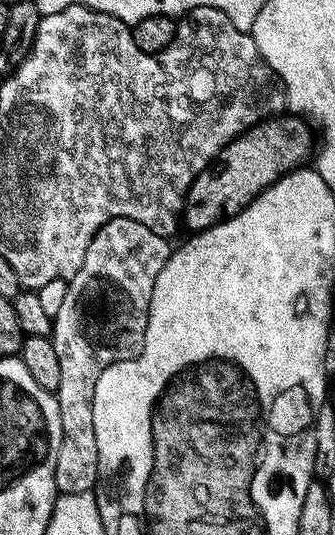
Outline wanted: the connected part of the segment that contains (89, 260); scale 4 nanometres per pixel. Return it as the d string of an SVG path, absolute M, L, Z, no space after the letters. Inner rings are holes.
M118 217L103 225L95 234L84 254L80 270L76 270L66 285L64 303L52 318L52 339L56 346L56 358L60 358L60 386L56 395L60 406L62 445L60 454L56 454L56 486L61 494L84 494L94 490L100 462L100 454L96 450L96 426L92 426L92 398L96 382L108 366L138 355L148 326L152 290L171 251L169 239L154 234L140 222Z

